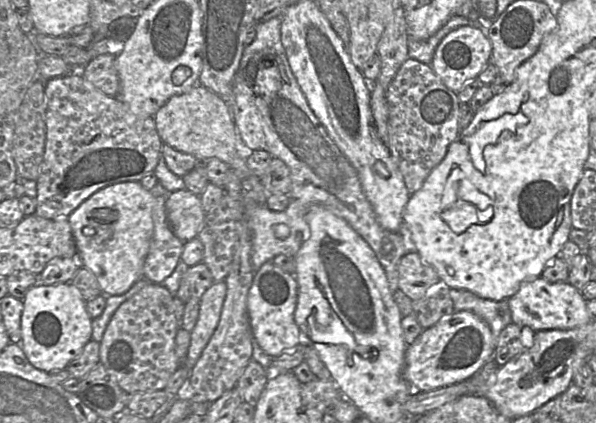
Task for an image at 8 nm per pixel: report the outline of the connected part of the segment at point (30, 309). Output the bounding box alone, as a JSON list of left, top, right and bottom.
[20,283,92,372]

